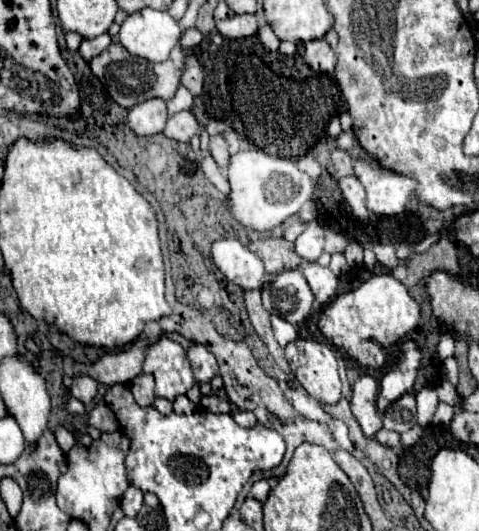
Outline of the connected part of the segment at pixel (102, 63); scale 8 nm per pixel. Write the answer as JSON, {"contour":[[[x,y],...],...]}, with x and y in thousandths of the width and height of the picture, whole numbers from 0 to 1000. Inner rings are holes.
{"contour":[[[232,81],[211,104],[203,104],[198,111],[190,111],[190,134],[194,141],[219,160],[228,183],[261,202],[261,205],[273,205],[282,202],[286,194],[299,194],[307,186],[319,186],[319,183],[332,183],[332,186],[357,186],[370,171],[370,160],[378,156],[378,137],[382,137],[382,92],[374,85],[361,89],[357,104],[349,115],[340,119],[315,119],[299,107],[286,107],[286,104],[273,104],[253,81]]]}

